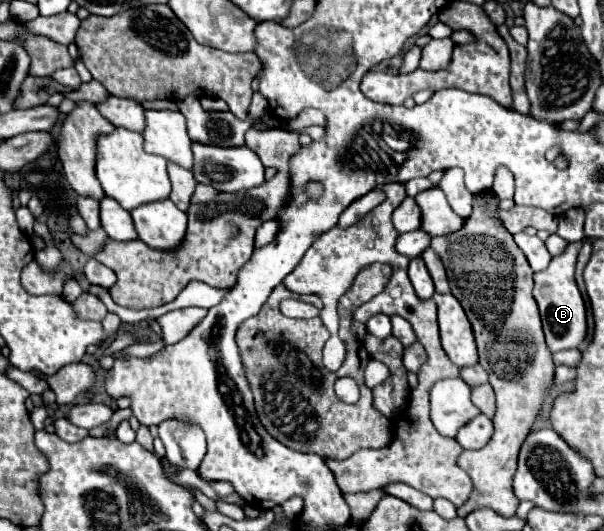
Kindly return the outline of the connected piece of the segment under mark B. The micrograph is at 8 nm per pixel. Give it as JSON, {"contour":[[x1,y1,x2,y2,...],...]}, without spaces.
{"contour":[[575,242,567,246,567,250,555,258,551,258,547,270,535,272,535,288,533,288,533,298,539,304,541,320,543,320,543,330,547,338,549,350,555,354,559,350,569,350,577,348,587,334,587,316,585,316,585,302,581,298,581,292,575,284,573,272,575,272,575,260,577,252,581,248,581,242]]}

